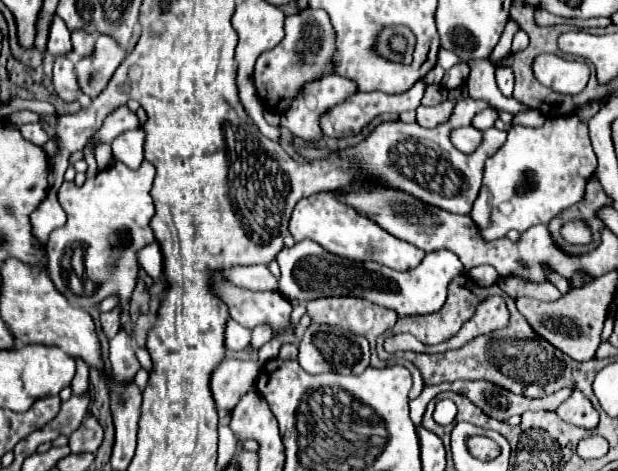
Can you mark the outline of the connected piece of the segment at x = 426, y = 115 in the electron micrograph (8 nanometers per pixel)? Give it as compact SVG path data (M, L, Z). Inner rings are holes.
M444 101L444 103L434 105L434 107L420 105L420 107L416 107L416 121L424 127L436 127L438 123L442 123L444 119L450 117L452 107L454 107L452 101Z

